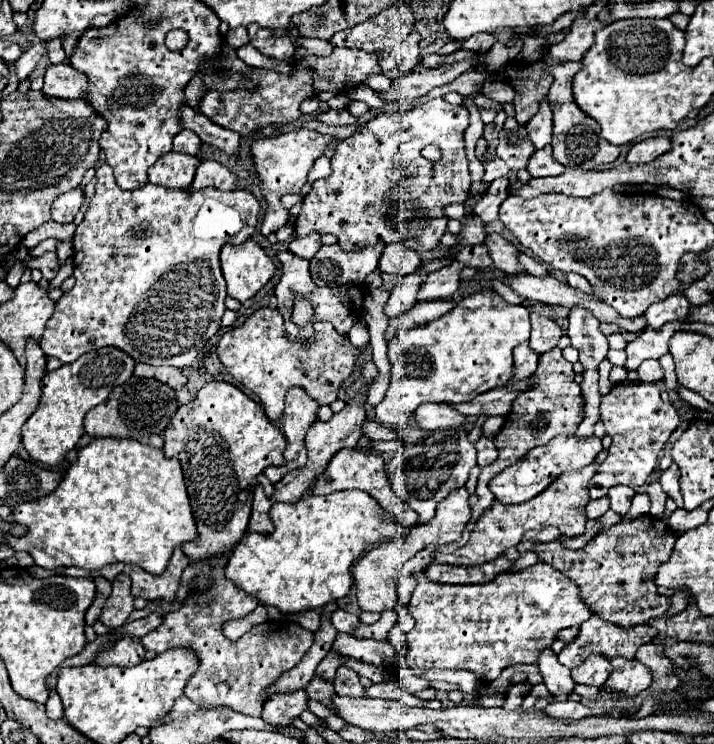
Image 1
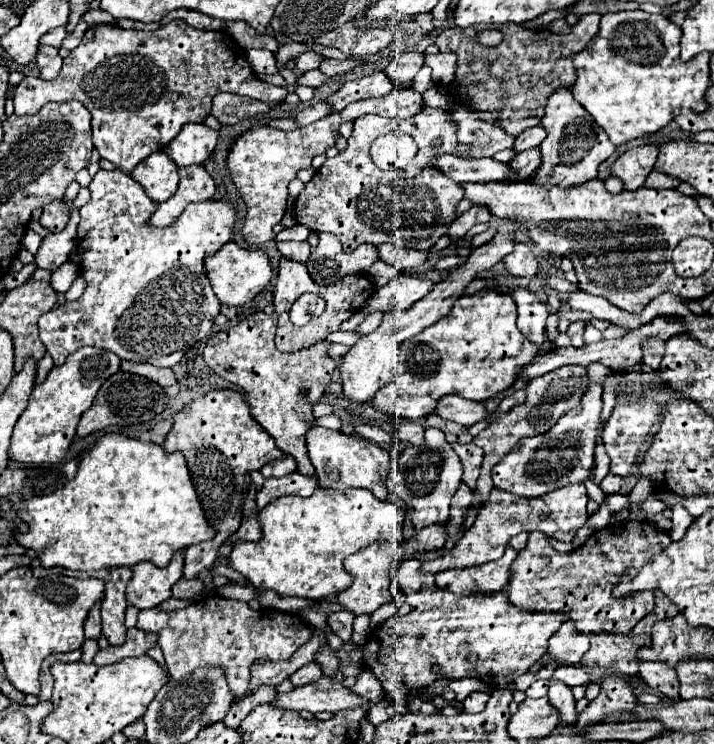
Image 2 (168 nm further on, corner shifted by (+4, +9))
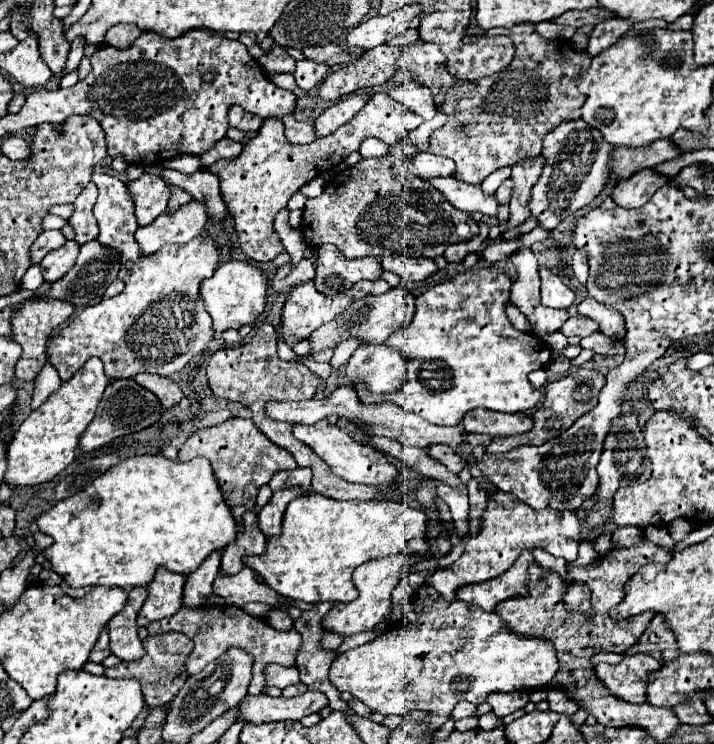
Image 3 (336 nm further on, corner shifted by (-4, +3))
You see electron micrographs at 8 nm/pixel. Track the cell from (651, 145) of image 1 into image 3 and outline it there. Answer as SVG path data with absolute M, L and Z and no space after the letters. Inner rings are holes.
M639 169L635 175L631 175L629 179L625 181L619 181L613 189L613 199L619 207L625 207L625 209L635 209L635 207L643 207L651 195L667 185L669 179L653 169Z

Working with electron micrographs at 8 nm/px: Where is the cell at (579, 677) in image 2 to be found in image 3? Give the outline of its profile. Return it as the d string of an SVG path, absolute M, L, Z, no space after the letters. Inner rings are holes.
M551 687L551 689L549 689L547 701L549 701L549 707L551 707L553 711L557 711L557 713L571 713L571 715L573 715L573 713L579 709L577 701L569 699L567 693L565 693L563 689L559 689L559 687L555 687L555 689Z

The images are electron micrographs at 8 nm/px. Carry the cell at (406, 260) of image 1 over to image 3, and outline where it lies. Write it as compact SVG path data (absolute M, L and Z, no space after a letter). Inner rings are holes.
M395 255L395 257L383 257L381 265L385 271L397 273L403 281L423 281L437 273L437 265L433 259L425 257L405 257L405 255Z

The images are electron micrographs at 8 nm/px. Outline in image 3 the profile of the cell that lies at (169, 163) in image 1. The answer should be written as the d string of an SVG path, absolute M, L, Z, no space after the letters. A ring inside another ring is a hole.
M143 173L139 179L129 183L129 191L133 193L139 225L147 225L167 211L171 193L167 181L161 175Z

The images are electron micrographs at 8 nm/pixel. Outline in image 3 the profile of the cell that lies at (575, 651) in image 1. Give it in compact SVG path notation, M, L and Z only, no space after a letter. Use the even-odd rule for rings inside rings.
M639 653L623 655L623 661L617 665L599 663L595 665L595 675L615 697L621 697L629 703L645 703L645 677L660 667L660 663L652 656Z

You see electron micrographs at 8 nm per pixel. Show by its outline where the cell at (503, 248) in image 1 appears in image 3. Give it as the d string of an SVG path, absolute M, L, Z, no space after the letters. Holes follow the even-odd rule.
M539 267L539 279L541 279L541 301L547 307L565 309L575 301L575 293L567 285L563 285L563 281L547 267Z

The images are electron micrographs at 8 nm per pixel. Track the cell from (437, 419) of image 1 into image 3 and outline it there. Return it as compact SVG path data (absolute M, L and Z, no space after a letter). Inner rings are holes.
M473 409L463 417L463 429L469 433L495 435L519 435L533 427L533 421L525 413L499 413L489 409Z

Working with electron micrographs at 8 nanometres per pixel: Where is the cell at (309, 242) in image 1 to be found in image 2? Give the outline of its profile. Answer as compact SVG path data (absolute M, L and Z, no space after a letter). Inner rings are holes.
M283 241L283 243L277 243L277 251L279 251L281 257L285 257L285 259L301 261L301 263L307 263L309 253L311 253L307 241L303 241L303 243L295 243L295 241Z

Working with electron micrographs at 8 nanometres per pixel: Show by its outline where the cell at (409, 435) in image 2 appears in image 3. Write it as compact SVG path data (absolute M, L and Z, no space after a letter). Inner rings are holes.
M431 445L429 447L429 457L443 463L453 473L459 473L461 467L467 465L467 461L461 455L457 455L453 449L449 449L447 445Z

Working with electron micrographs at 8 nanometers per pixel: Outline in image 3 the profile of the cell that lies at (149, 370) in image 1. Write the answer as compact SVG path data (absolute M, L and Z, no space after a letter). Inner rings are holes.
M137 373L133 379L139 385L143 385L145 389L151 389L151 393L155 393L159 397L163 409L177 405L181 401L181 397L183 397L183 391L179 389L179 385L169 377L151 375L151 373Z

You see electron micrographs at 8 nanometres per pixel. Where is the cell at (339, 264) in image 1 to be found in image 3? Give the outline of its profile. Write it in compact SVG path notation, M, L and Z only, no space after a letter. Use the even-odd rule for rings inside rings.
M321 245L317 249L319 259L315 263L315 287L323 295L337 295L353 287L363 279L379 279L383 269L379 259L363 257L363 259L345 259L343 253L335 249L335 245Z

